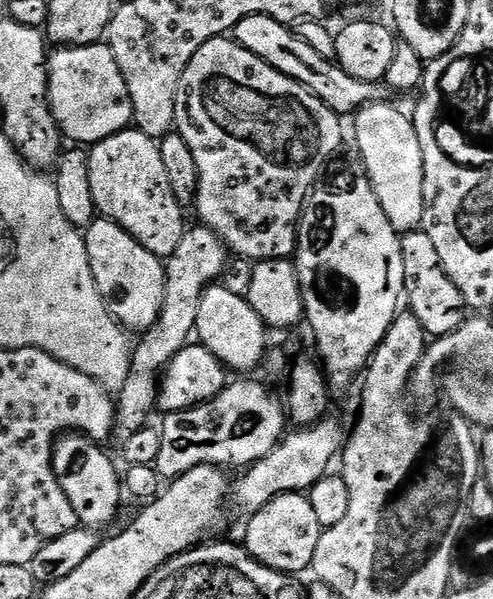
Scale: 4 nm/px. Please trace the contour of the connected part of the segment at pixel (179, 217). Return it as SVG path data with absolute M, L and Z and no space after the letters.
M135 128L119 130L88 150L88 163L97 215L118 223L155 258L167 260L184 235L185 207L174 196L174 188L170 188L157 139Z

